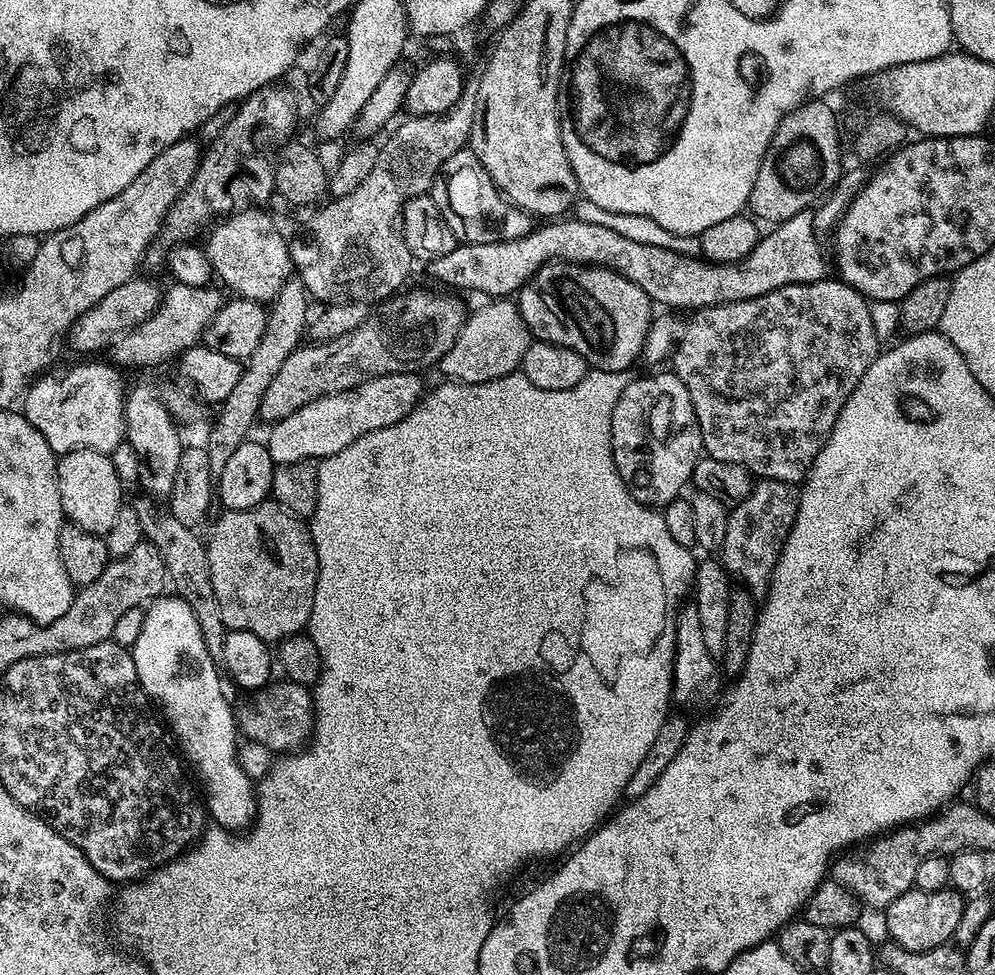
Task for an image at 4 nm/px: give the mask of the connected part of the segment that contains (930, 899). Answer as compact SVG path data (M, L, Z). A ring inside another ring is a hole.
M915 886L909 888L906 894L902 894L893 904L888 905L883 913L884 924L892 935L889 936L891 943L915 952L934 950L949 943L958 930L958 922L962 922L965 903L965 897L951 887L937 892L927 892Z

